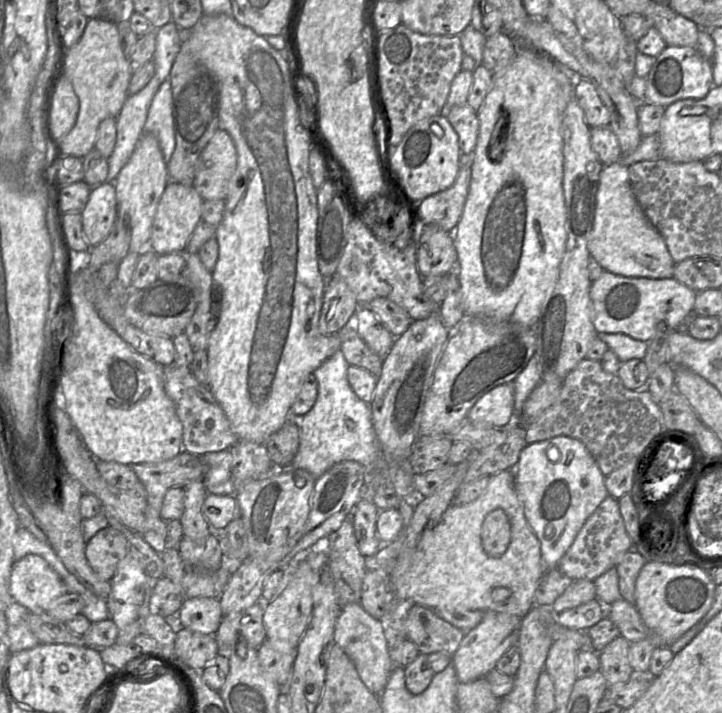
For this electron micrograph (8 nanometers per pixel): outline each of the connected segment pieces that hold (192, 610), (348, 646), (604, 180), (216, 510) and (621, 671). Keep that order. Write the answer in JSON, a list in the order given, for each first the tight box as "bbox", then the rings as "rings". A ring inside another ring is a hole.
[{"bbox":[177,598,222,635],"rings":[[[219,598],[185,599],[177,613],[178,624],[183,628],[206,635],[215,635],[222,619]]]},{"bbox":[334,603,393,695],"rings":[[[360,603],[340,606],[334,629],[334,643],[339,645],[353,661],[364,685],[375,695],[380,695],[390,678],[393,663],[389,655],[388,630],[383,621],[367,613]]]},{"bbox":[588,161,675,279],"rings":[[[619,161],[603,165],[600,172],[588,250],[604,270],[613,274],[654,279],[673,278],[675,262],[662,235],[648,219],[634,196],[628,166]]]},{"bbox":[202,492,239,528],"rings":[[[207,492],[202,513],[210,526],[224,528],[239,516],[237,498],[233,495],[216,495]]]},{"bbox":[598,636,633,686],"rings":[[[618,636],[598,653],[600,670],[608,686],[629,679],[633,671],[629,663],[629,648],[630,643]]]}]

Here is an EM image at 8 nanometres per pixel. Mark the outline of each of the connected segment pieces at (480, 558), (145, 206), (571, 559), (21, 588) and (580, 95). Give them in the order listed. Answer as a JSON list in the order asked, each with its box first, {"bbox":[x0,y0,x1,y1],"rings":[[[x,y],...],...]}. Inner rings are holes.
[{"bbox":[394,470,546,618],"rings":[[[503,470],[490,476],[485,491],[474,501],[466,505],[452,503],[443,513],[439,522],[426,530],[418,541],[408,569],[395,580],[394,594],[398,600],[410,600],[434,611],[491,610],[523,618],[533,607],[533,597],[539,580],[546,573],[541,559],[540,543],[530,529],[524,516],[523,506],[515,489],[515,480],[511,470]],[[495,509],[502,509],[511,526],[510,543],[500,557],[488,556],[481,543],[481,527],[486,515]],[[498,588],[509,591],[504,601],[496,601],[493,593]]]},{"bbox":[114,133,168,254],"rings":[[[144,133],[127,164],[121,169],[114,181],[117,212],[119,216],[128,216],[129,218],[130,252],[140,254],[148,247],[156,209],[168,183],[167,163],[158,140],[153,134]]]},{"bbox":[557,495,633,581],"rings":[[[608,495],[586,520],[557,568],[573,581],[594,581],[609,569],[615,568],[624,554],[631,549],[633,542],[625,530],[618,500]]]},{"bbox":[9,554,67,614],"rings":[[[34,554],[26,555],[13,563],[9,591],[13,601],[24,606],[31,614],[47,613],[50,604],[67,593],[59,576],[46,560]]]},{"bbox":[574,79,610,128],"rings":[[[575,79],[574,97],[583,110],[586,123],[590,128],[610,125],[610,112],[601,101],[597,86],[591,79]]]}]

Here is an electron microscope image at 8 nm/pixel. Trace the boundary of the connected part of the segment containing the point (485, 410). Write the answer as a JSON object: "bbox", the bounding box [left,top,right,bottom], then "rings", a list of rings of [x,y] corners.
{"bbox":[466,383,513,427],"rings":[[[505,383],[484,394],[469,410],[466,418],[476,423],[503,427],[509,422],[513,412],[513,385]]]}

